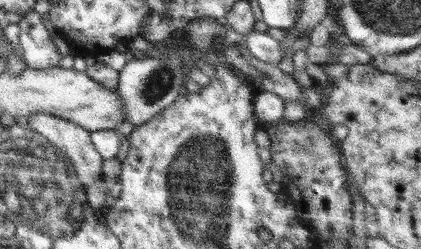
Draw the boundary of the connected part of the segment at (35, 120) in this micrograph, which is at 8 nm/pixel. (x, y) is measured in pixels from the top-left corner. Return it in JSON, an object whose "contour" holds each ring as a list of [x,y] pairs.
{"contour":[[[44,112],[30,116],[28,125],[71,160],[82,186],[100,182],[103,158],[92,144],[90,131]]]}

